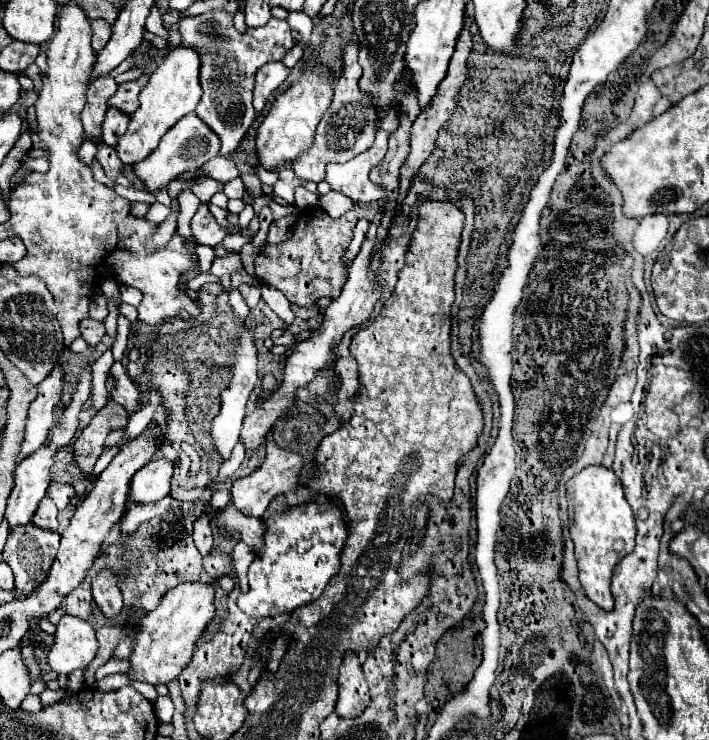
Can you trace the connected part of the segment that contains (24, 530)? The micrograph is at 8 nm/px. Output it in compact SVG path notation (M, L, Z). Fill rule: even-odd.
M33 523L15 527L15 531L9 535L5 549L3 549L3 559L5 563L13 569L15 573L15 589L27 597L27 593L33 593L37 585L41 585L47 579L47 573L55 561L55 553L59 549L59 533L35 527Z

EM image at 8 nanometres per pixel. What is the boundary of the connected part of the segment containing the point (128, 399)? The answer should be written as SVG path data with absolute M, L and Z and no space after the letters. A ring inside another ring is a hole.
M119 361L113 363L111 375L115 377L115 383L117 383L115 391L113 391L113 399L117 403L121 403L127 409L129 415L137 413L141 409L141 401L139 401L141 399L141 391L139 391L139 387L129 379L129 375L125 373L125 369L123 369L123 365Z

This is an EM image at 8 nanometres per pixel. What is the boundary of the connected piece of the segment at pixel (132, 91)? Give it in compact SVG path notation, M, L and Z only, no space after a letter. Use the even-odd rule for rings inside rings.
M143 73L135 81L121 83L119 89L115 91L115 95L109 99L109 107L117 107L127 115L135 113L135 109L139 109L139 93L141 93L143 85L147 85L147 77L149 77L149 73Z

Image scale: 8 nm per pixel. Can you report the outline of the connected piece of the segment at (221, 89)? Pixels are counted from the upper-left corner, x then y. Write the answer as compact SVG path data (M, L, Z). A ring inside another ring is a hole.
M211 9L195 17L181 17L177 25L183 45L195 45L195 51L201 57L203 97L195 113L219 135L219 153L229 155L237 149L239 141L245 137L247 129L257 117L251 103L255 73L269 61L281 61L295 47L293 31L287 21L269 19L269 23L263 27L249 27L239 33L233 25L233 15L227 9Z

